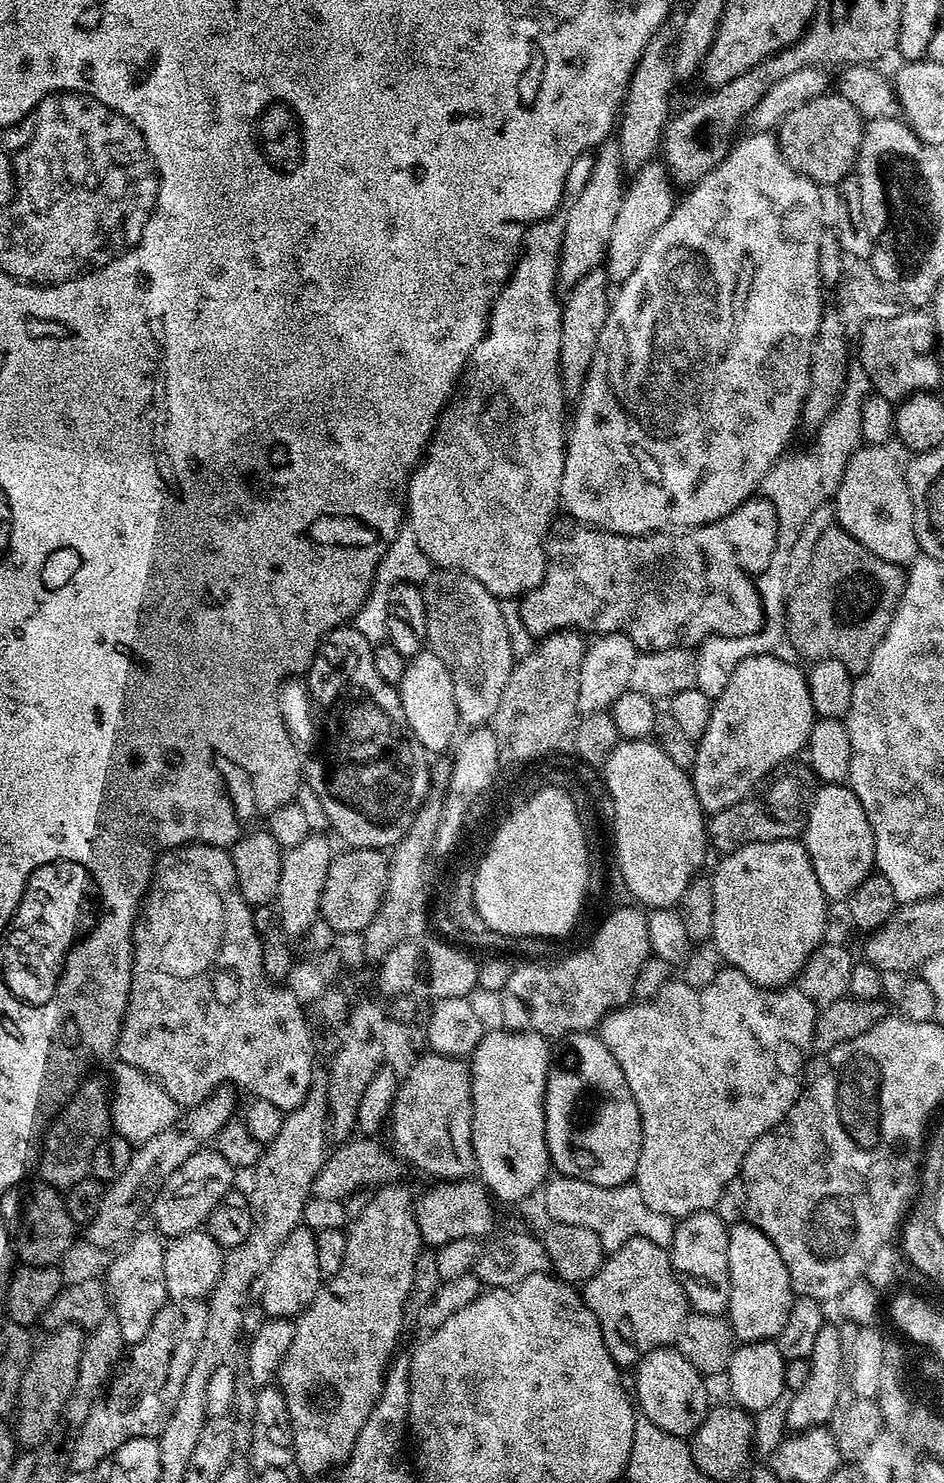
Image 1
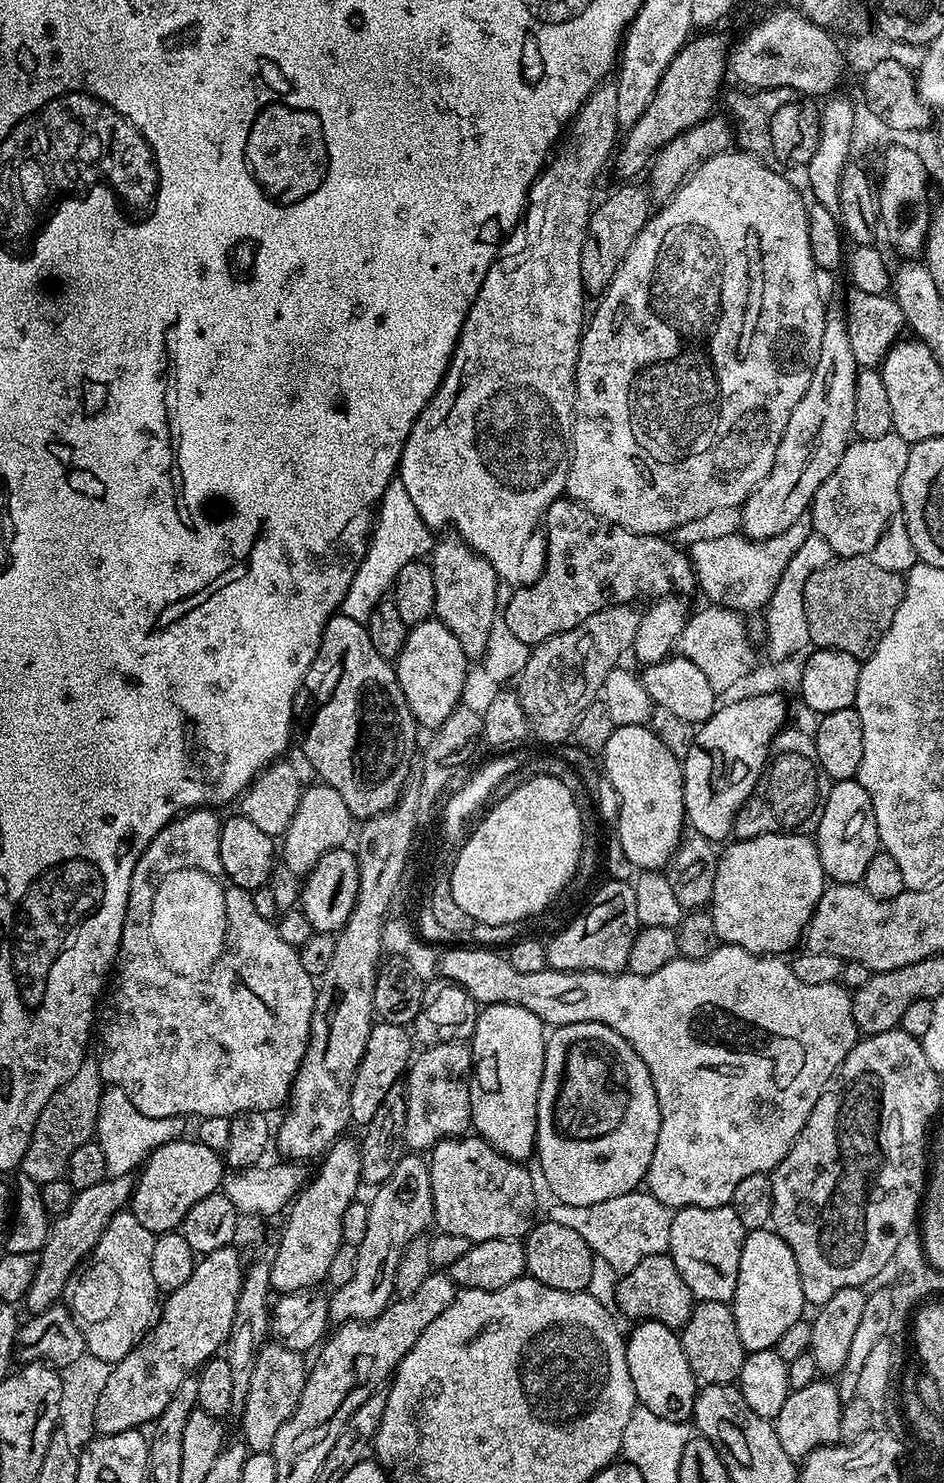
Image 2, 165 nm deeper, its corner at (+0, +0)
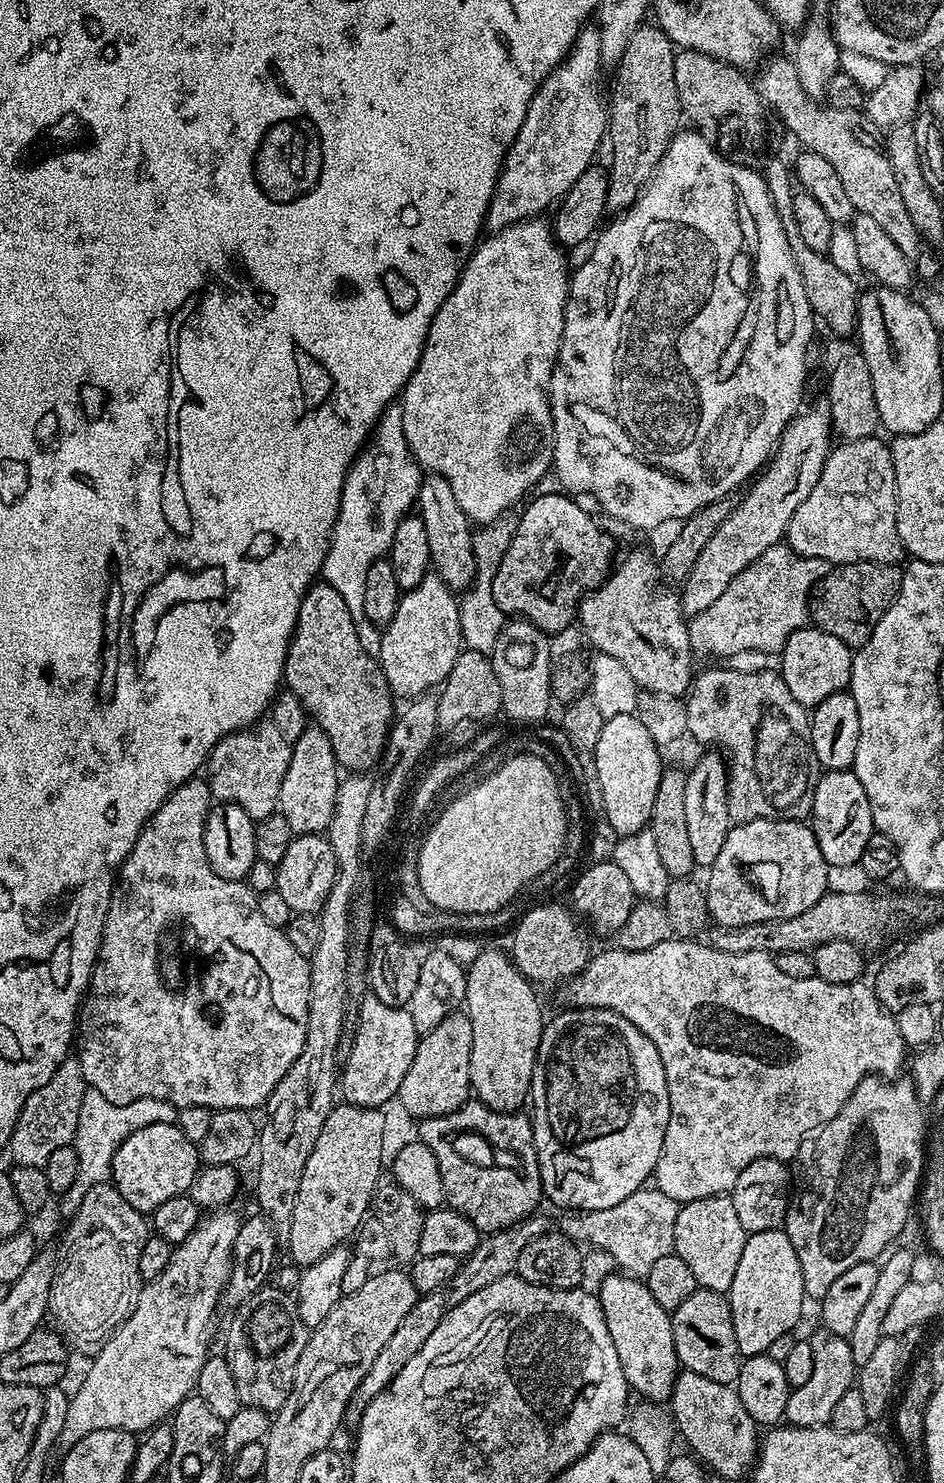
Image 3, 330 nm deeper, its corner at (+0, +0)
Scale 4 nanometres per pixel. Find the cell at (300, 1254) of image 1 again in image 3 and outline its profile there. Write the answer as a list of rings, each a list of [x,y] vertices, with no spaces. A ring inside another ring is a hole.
[[[340,1102],[329,1112],[326,1122],[322,1122],[322,1130],[318,1134],[318,1142],[314,1142],[314,1150],[310,1154],[310,1159],[306,1162],[306,1170],[302,1170],[302,1186],[298,1186],[298,1202],[294,1202],[294,1218],[290,1222],[290,1234],[286,1237],[288,1244],[288,1252],[291,1263],[297,1266],[307,1266],[318,1262],[326,1254],[330,1254],[330,1250],[341,1247],[345,1243],[344,1239],[351,1237],[353,1233],[360,1227],[364,1216],[370,1212],[372,1202],[372,1191],[376,1188],[378,1181],[381,1179],[382,1173],[382,1132],[383,1132],[383,1114],[379,1108],[359,1108],[347,1102]]]

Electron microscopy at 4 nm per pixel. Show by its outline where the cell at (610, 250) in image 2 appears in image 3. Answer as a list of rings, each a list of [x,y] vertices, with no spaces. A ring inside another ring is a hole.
[[[643,24],[631,36],[623,57],[616,66],[616,82],[612,92],[612,100],[608,104],[608,144],[612,146],[612,166],[608,168],[609,182],[607,186],[607,202],[605,209],[612,214],[620,214],[637,200],[647,187],[656,172],[657,166],[664,157],[672,138],[679,131],[683,108],[680,102],[678,67],[674,64],[675,47],[672,41],[654,24]]]

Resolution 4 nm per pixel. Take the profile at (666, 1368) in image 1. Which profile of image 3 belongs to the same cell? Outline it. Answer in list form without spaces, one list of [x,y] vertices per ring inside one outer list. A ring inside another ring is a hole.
[[[632,1274],[619,1275],[606,1277],[598,1295],[610,1338],[614,1338],[614,1350],[618,1350],[618,1362],[622,1362],[622,1374],[626,1374],[629,1389],[645,1401],[671,1401],[678,1375],[671,1315],[658,1306],[643,1279]]]

